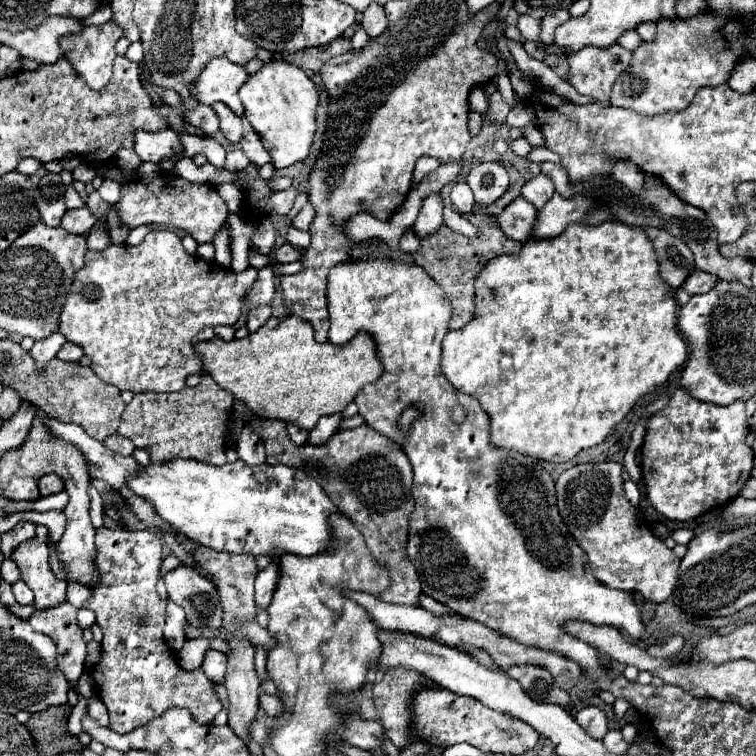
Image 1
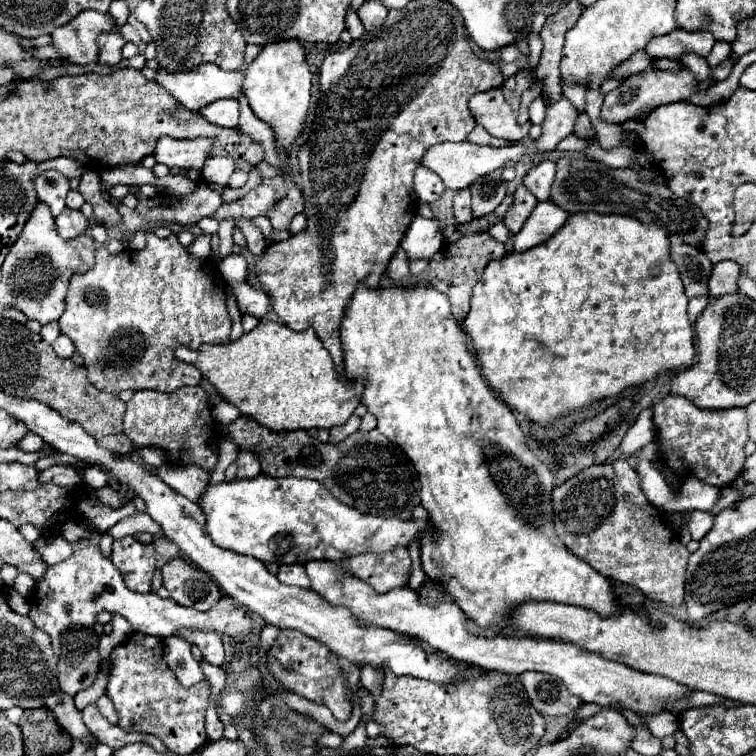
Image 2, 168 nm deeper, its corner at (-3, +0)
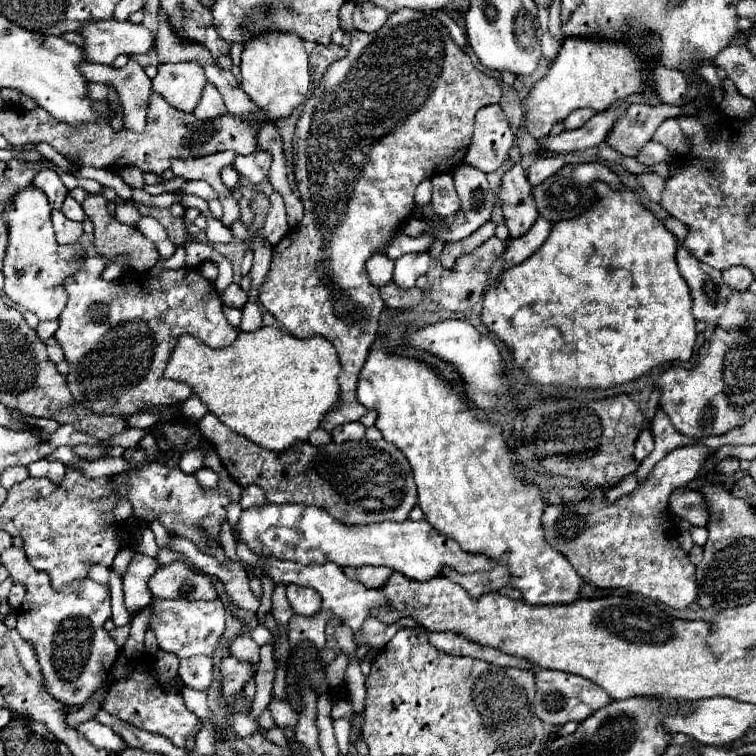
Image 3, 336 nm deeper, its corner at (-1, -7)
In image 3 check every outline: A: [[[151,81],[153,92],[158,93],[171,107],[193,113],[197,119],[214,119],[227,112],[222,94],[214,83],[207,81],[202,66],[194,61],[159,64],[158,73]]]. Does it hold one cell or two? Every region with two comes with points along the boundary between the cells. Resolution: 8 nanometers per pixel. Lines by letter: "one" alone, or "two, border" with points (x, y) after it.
A: two, border (207, 81), (200, 97), (193, 112)

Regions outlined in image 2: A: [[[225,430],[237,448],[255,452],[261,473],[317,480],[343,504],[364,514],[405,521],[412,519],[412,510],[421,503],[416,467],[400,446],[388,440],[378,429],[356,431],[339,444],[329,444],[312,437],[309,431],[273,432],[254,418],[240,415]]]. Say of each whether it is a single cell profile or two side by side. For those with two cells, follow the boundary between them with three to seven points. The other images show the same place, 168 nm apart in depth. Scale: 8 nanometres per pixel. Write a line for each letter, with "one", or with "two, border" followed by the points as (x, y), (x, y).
A: one

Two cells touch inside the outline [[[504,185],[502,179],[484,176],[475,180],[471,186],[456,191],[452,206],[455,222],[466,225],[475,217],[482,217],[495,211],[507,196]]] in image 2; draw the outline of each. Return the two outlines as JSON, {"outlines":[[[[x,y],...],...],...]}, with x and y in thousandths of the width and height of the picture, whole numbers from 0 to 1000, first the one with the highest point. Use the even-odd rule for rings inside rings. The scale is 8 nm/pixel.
{"outlines":[[[[652,233],[636,234],[623,246],[624,282],[626,287],[638,287],[655,279],[664,265],[671,259],[671,250],[664,237]]],[[[620,247],[612,251],[603,253],[599,266],[601,286],[603,288],[604,296],[616,298],[623,294],[626,287],[624,282],[624,267],[623,267],[623,254]]]]}

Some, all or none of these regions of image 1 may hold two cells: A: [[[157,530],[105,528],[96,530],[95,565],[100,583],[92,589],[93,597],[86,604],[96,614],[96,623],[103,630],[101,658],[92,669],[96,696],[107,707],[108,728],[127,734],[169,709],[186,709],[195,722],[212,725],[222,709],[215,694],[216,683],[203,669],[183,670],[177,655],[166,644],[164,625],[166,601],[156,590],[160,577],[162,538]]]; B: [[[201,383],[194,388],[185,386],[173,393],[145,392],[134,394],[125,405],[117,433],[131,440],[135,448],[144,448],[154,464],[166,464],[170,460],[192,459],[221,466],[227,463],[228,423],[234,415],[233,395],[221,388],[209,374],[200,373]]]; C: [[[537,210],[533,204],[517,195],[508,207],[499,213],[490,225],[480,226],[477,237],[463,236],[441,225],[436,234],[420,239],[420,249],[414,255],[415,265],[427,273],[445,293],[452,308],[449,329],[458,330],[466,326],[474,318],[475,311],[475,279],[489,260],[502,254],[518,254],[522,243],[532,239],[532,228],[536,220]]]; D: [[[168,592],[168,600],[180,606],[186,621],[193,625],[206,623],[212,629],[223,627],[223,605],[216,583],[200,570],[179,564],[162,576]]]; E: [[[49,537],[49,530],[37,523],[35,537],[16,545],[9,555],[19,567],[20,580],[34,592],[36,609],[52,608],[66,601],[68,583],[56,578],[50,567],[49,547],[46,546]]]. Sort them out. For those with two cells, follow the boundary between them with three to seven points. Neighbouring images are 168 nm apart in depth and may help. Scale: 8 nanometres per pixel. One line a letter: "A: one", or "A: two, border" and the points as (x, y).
A: one
B: one
C: two, border (494, 222), (507, 236), (521, 243)
D: one
E: one

